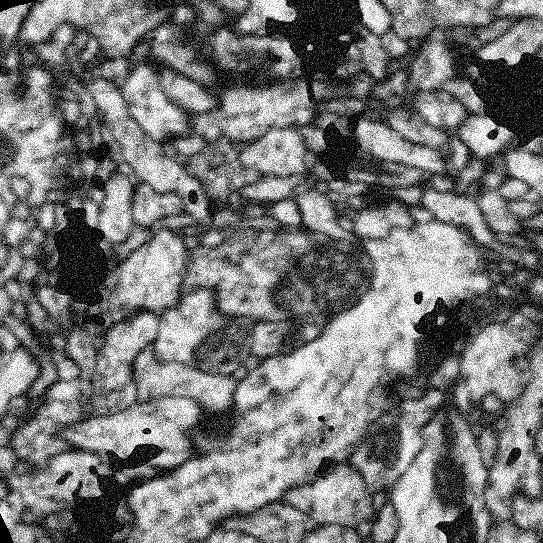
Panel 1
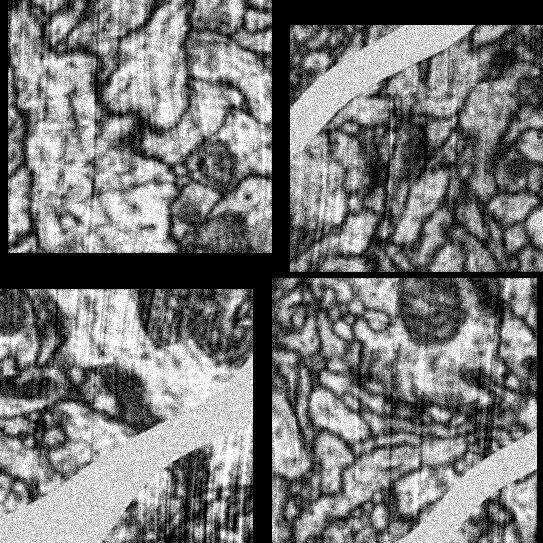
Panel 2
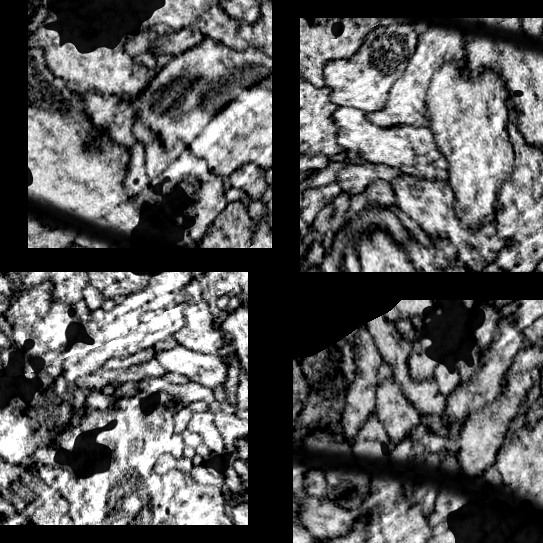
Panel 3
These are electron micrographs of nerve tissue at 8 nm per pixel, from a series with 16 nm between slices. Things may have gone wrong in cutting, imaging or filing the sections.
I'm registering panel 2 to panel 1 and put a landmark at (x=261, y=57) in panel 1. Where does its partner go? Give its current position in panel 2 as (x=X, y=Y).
(x=542, y=96)

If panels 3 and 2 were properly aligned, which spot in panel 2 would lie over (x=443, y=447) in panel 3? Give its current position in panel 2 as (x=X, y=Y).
(x=385, y=244)

